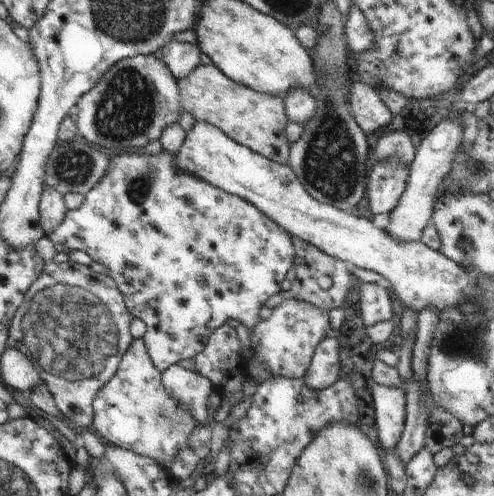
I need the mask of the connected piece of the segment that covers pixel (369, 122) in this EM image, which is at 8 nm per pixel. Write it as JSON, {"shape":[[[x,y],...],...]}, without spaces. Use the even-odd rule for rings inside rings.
{"shape":[[[351,79],[347,99],[349,99],[351,115],[365,135],[391,121],[391,111],[379,99],[377,91],[373,87],[369,87],[367,83]]]}

